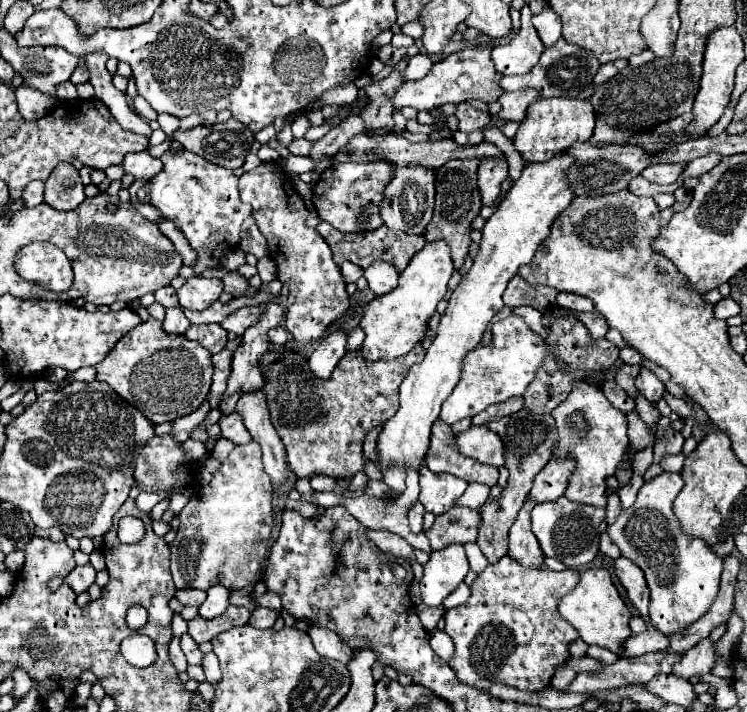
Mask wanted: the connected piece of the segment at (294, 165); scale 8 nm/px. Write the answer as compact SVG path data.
M289 153L289 155L283 159L283 169L285 169L287 173L301 175L301 173L313 169L311 163L313 163L313 161L311 161L309 157L297 157L297 155L291 155L291 153Z

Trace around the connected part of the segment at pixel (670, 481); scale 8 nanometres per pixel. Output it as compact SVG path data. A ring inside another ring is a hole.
M663 471L659 477L641 487L637 501L622 510L617 521L607 529L621 555L631 559L645 573L651 589L651 625L667 637L673 633L683 633L693 621L709 611L717 597L719 577L723 571L723 559L719 555L715 555L703 541L689 537L679 529L679 521L671 505L683 485L680 473ZM674 484L675 491L672 491Z

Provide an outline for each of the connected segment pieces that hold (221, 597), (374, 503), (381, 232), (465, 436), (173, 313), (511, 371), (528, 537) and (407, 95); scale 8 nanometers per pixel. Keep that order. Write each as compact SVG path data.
M213 585L207 591L205 603L199 607L199 615L203 619L215 619L229 607L229 589L223 585Z
M408 469L406 473L406 489L403 491L401 499L397 499L395 503L387 503L385 499L375 499L369 495L363 495L363 497L347 499L339 505L347 507L369 529L387 529L391 533L401 535L415 549L431 553L431 545L429 545L429 539L425 537L425 533L423 531L413 533L407 523L407 511L418 500L420 486L419 475L416 471Z
M319 223L317 225L317 231L323 235L323 239L327 241L327 245L331 247L333 251L333 261L337 265L345 263L345 261L351 261L363 269L367 269L373 261L377 259L383 259L383 261L389 261L395 265L395 269L401 273L407 263L411 261L411 257L421 251L425 247L425 237L423 235L409 235L409 233L393 233L391 229L387 229L385 225L381 225L379 229L375 231L369 231L369 233L341 233L337 229L333 229L329 223Z
M471 425L467 431L457 433L455 447L461 455L485 465L501 467L505 463L503 443L487 425Z
M179 307L167 309L165 321L163 321L163 329L165 329L167 333L179 333L179 335L183 335L189 325L191 325L189 319L183 315L183 311L181 311Z
M509 315L507 319L491 325L491 343L489 345L479 343L465 355L459 383L443 403L439 419L445 421L447 425L453 425L455 421L461 421L465 417L475 417L491 403L501 403L509 397L523 395L543 359L545 359L543 339L537 333L533 333L521 317Z
M525 501L525 505L519 511L517 521L513 523L509 531L509 555L519 561L523 567L533 569L543 565L543 551L539 547L539 541L535 539L531 531L531 509L535 507L533 501Z
M483 45L475 47L465 47L463 51L457 51L443 61L435 63L431 71L419 79L419 81L405 81L393 95L393 107L415 107L417 111L421 109L433 109L441 107L445 103L463 103L467 99L481 99L485 103L497 101L503 95L503 89L499 85L499 79L503 75L493 69L491 61L491 49Z

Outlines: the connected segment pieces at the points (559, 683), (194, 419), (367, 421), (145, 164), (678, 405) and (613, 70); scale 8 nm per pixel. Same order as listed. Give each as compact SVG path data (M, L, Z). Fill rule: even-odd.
M561 665L557 667L554 676L551 679L551 686L558 690L564 690L576 677L575 671L573 671L567 665Z
M205 401L197 411L193 411L191 415L185 415L185 417L179 417L173 427L171 427L171 437L177 437L177 441L187 441L189 439L189 433L193 431L193 427L197 427L209 413L209 403Z
M415 345L407 355L393 361L365 361L361 351L345 353L337 363L329 381L319 381L299 351L287 351L285 357L269 367L265 397L271 411L273 427L287 449L289 467L297 477L325 473L333 479L351 479L365 469L363 439L377 427L387 423L399 405L399 385L411 365L425 357L425 349Z
M147 151L129 153L123 161L123 167L125 167L125 173L131 173L135 179L141 179L141 181L155 177L163 169L161 161L157 157L151 157Z
M665 391L665 395L663 395L663 399L669 403L669 407L671 407L671 411L675 411L679 417L689 417L689 415L693 415L693 409L685 403L685 399L679 399L679 397L673 397L671 393L667 393Z
M605 63L605 65L601 65L599 67L599 71L597 71L597 75L593 77L593 83L595 85L601 85L601 83L605 83L605 81L609 81L611 77L615 77L617 75L617 65L615 63Z

